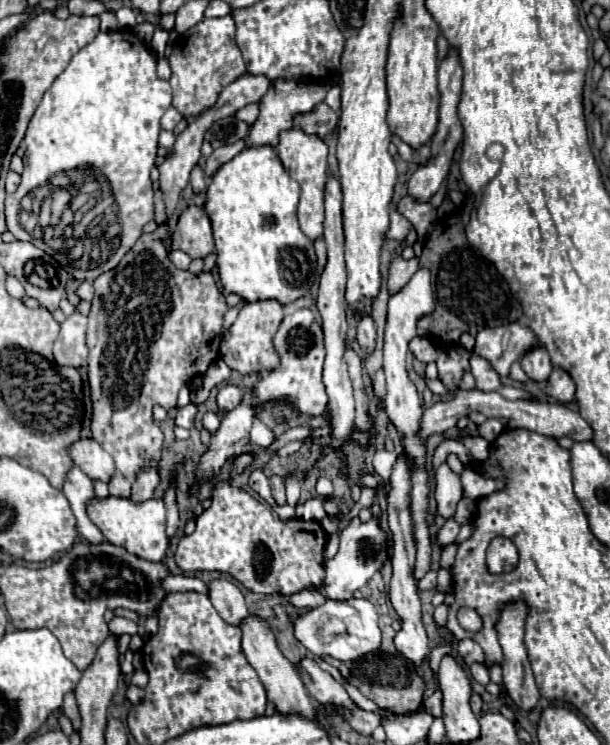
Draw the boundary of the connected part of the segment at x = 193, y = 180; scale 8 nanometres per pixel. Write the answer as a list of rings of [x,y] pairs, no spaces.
[[[196,164],[191,171],[190,184],[196,194],[206,188],[205,175],[202,168],[198,164]]]

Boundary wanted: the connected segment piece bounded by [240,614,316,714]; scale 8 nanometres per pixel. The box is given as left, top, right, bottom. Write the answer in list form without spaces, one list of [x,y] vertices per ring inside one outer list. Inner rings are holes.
[[[250,614],[248,618],[244,618],[240,622],[240,630],[242,630],[242,650],[244,650],[250,666],[258,672],[258,678],[260,678],[260,682],[266,688],[268,700],[274,702],[276,710],[294,710],[294,714],[314,714],[316,706],[312,704],[310,696],[306,694],[306,690],[302,686],[302,680],[296,674],[296,668],[278,650],[276,638],[274,638],[266,618]]]

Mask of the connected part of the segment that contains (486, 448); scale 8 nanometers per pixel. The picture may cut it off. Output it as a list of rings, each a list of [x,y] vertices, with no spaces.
[[[468,436],[468,438],[460,438],[460,442],[472,452],[472,456],[474,456],[476,462],[488,460],[488,456],[490,456],[490,442],[488,442],[488,440]]]

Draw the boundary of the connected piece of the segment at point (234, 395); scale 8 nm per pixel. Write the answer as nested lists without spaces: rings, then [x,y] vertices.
[[[224,384],[224,386],[220,388],[220,392],[218,392],[216,402],[218,402],[218,408],[222,408],[222,410],[232,410],[232,408],[238,406],[240,398],[242,398],[242,390],[240,390],[240,388],[236,388],[236,386],[232,386],[232,384]]]

